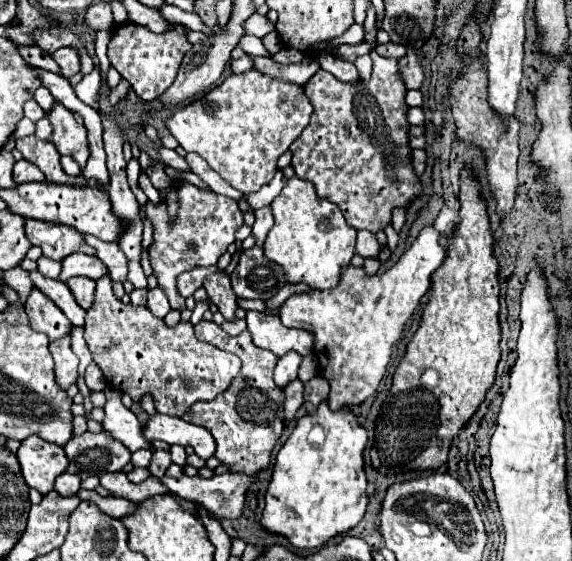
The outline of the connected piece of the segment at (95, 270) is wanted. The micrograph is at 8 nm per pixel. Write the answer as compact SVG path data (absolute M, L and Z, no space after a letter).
M70 254L62 260L62 272L60 280L68 282L72 276L84 276L98 280L100 276L106 274L106 266L96 258L96 256L86 256L86 254Z

